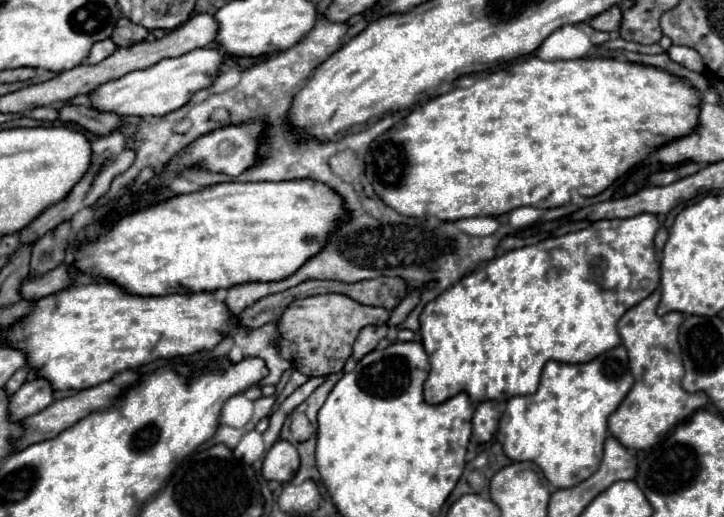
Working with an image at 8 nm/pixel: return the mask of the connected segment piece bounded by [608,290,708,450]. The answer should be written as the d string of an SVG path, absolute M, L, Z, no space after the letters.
M654 290L640 304L632 306L618 322L618 334L630 356L630 372L634 385L628 396L622 400L620 408L608 418L608 430L626 448L644 450L658 444L676 424L686 420L692 412L700 410L708 396L704 392L686 392L680 382L684 376L684 366L680 360L678 328L684 320L682 312L668 312L664 316L656 314L660 302L660 292Z

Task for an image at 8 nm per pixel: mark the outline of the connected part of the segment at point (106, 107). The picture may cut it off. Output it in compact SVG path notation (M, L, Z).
M198 48L176 58L164 58L144 70L128 72L108 84L100 84L100 88L88 94L90 106L98 112L114 112L118 116L164 116L184 106L196 90L208 88L218 76L220 64L222 54L214 48Z

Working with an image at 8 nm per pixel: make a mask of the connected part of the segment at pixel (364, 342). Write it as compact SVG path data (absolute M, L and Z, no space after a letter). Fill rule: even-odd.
M384 324L384 326L368 326L368 328L364 328L362 332L360 332L360 336L356 338L356 342L354 342L354 358L356 360L360 360L362 356L366 356L368 352L372 352L376 346L378 346L378 342L382 340L382 338L386 338L386 334L388 334L388 326Z

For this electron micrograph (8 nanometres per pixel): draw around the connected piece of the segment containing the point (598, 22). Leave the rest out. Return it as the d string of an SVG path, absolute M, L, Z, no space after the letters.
M612 6L604 10L600 16L594 16L590 20L590 26L602 32L616 32L620 28L620 22L622 22L622 12L618 6Z

